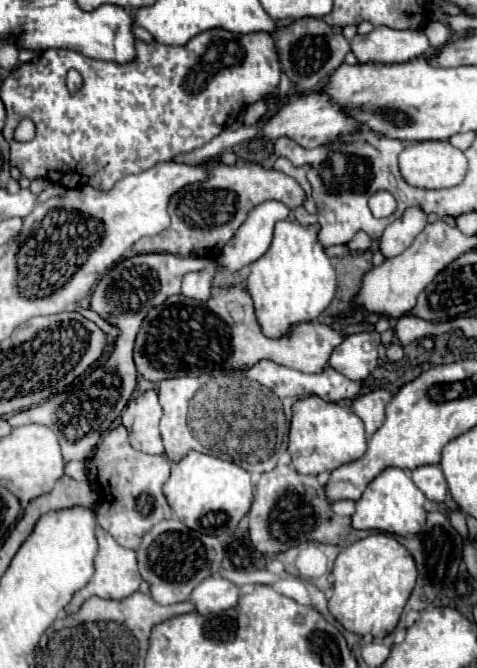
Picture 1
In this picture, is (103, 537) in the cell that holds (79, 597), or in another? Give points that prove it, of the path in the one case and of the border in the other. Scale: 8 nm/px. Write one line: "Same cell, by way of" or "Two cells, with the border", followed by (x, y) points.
Same cell, by way of (96, 586)

